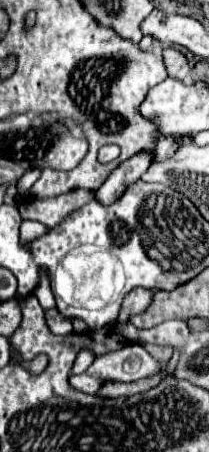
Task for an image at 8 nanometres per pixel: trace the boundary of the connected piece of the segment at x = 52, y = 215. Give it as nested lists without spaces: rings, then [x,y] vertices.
[[[79,189],[57,195],[55,199],[29,199],[19,205],[19,211],[23,219],[35,219],[47,227],[55,227],[57,223],[61,223],[61,219],[65,219],[65,215],[69,215],[73,209],[83,207],[91,199],[95,199],[93,191]]]

